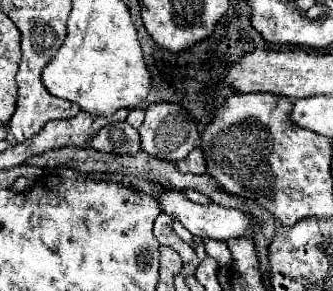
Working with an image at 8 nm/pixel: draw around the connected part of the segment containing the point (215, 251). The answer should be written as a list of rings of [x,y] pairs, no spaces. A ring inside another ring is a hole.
[[[202,239],[204,241],[204,249],[206,249],[206,255],[216,259],[220,267],[228,267],[230,263],[230,249],[224,241],[214,241],[214,239]]]

